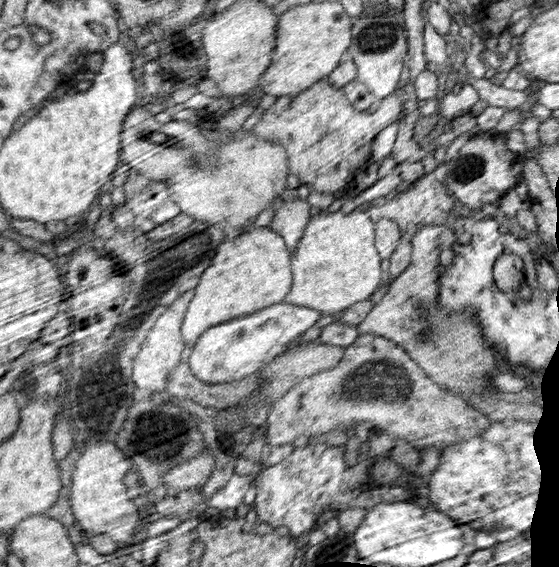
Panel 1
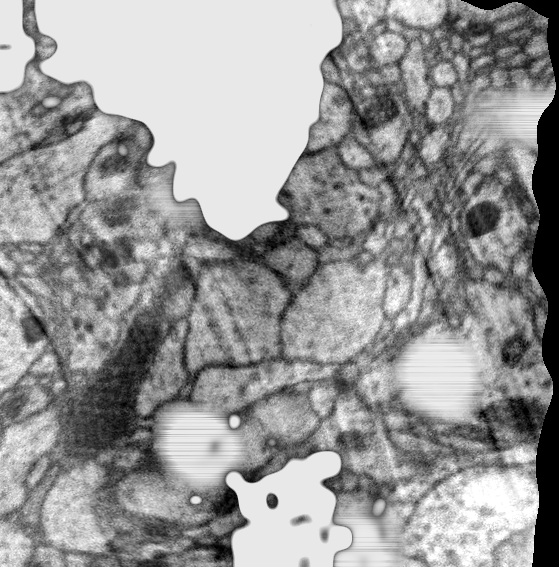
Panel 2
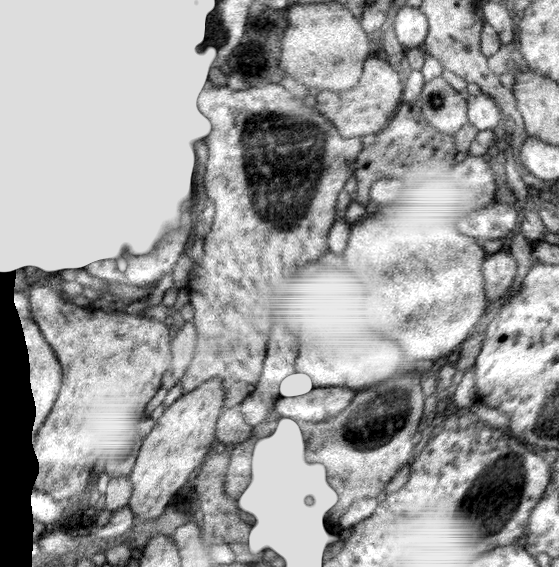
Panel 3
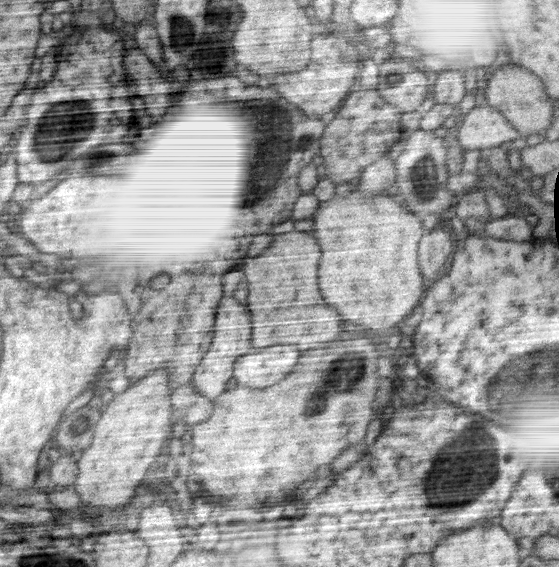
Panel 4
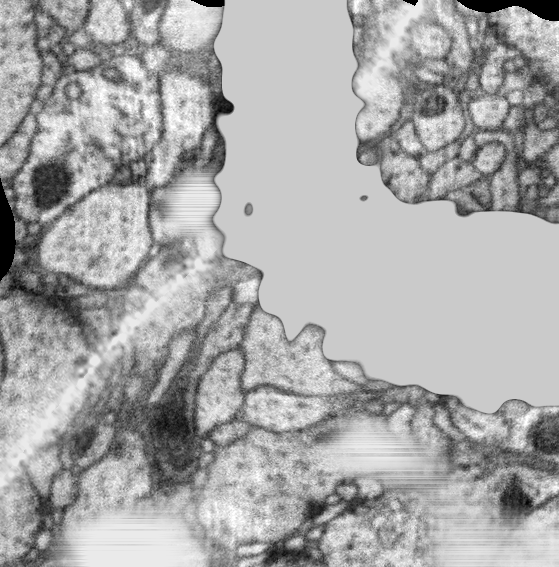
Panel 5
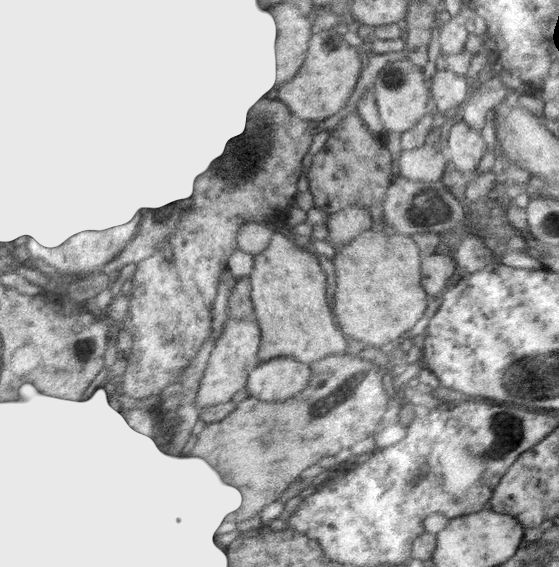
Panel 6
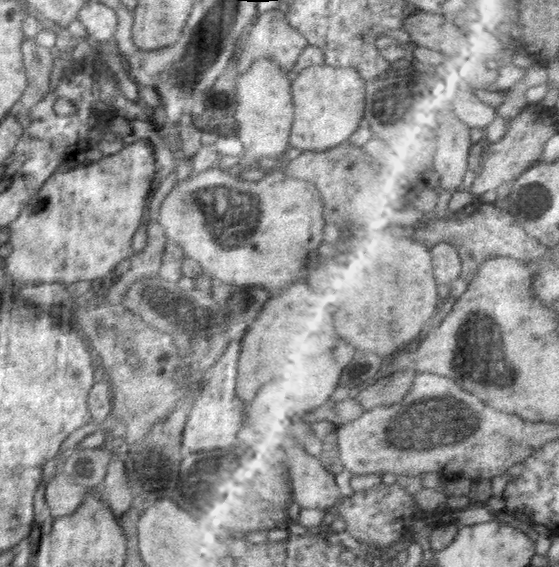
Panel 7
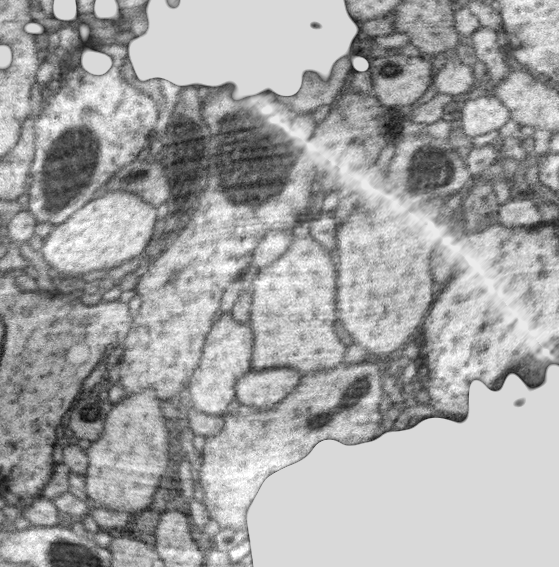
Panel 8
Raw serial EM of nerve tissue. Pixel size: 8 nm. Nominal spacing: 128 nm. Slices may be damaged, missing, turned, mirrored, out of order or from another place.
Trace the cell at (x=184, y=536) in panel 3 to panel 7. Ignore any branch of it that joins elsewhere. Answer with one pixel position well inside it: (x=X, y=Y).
(x=166, y=533)

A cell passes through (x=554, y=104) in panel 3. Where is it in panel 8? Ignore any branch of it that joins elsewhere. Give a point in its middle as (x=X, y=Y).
(x=536, y=106)

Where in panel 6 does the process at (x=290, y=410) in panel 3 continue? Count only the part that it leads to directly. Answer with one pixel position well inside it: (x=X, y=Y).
(x=283, y=378)

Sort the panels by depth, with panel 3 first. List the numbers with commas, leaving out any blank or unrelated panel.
3, 4, 8, 6, 5, 2, 1, 7

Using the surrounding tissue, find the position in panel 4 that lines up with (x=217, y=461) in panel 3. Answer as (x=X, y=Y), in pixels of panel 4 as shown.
(x=184, y=439)

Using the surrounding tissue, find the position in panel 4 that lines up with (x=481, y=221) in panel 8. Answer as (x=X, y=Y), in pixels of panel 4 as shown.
(x=477, y=238)

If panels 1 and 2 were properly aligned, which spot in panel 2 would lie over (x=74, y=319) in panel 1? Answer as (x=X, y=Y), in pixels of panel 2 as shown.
(x=68, y=354)

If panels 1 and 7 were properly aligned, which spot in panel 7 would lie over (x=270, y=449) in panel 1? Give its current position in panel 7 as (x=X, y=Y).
(x=340, y=473)

